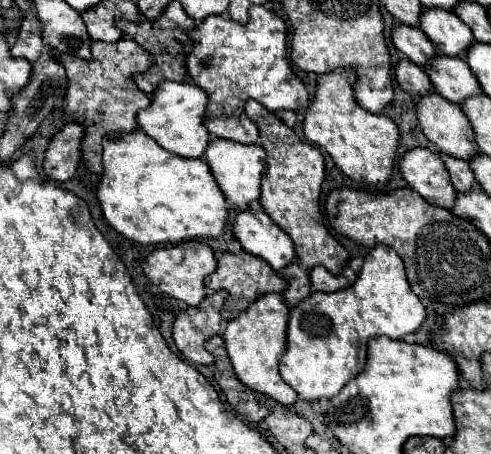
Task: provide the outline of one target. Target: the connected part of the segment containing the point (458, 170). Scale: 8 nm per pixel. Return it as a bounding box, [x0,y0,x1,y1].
[439,154,475,192]

